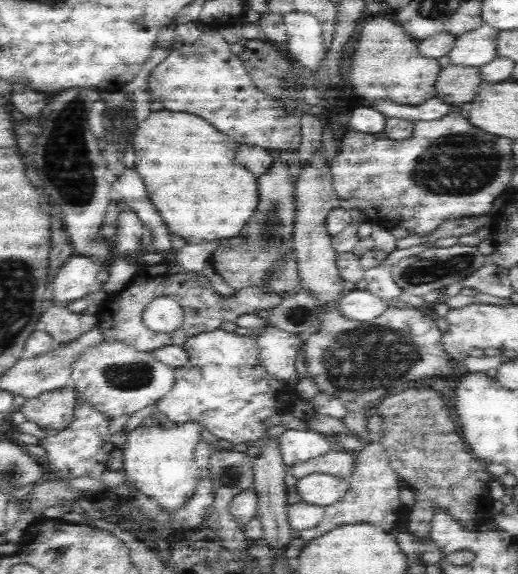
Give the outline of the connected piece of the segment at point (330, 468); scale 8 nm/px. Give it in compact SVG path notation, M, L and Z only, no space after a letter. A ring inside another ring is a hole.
M334 446L326 455L309 459L291 467L292 475L296 479L302 479L314 473L324 473L338 478L350 477L354 465L356 453Z

